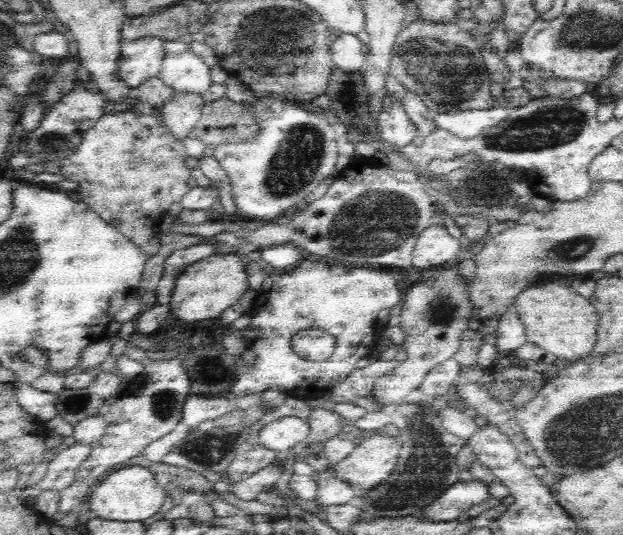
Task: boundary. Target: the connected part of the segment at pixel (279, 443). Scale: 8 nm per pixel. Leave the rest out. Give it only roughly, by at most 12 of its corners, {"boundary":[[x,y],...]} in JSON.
{"boundary":[[290,415],[260,427],[266,449],[288,451],[306,442],[310,424]]}

